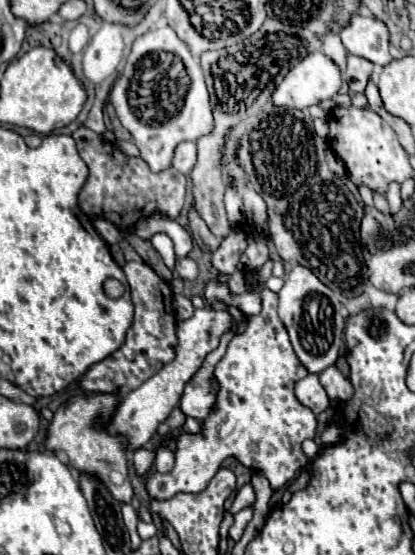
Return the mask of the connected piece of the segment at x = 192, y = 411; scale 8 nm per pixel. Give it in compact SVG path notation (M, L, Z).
M236 325L228 333L224 333L218 349L214 349L212 353L206 355L200 371L196 371L196 375L186 383L184 393L180 397L180 409L186 417L204 419L212 411L212 407L216 403L216 393L218 393L218 383L214 379L214 361L222 359L226 345L234 337L234 333L236 333Z

